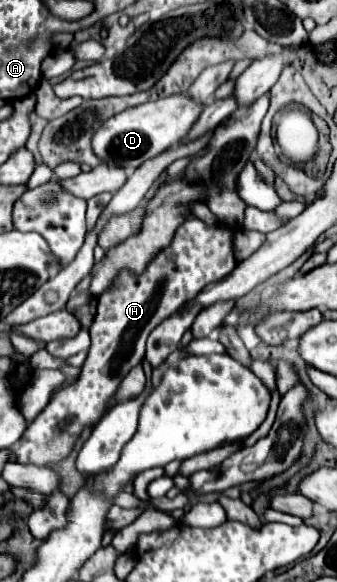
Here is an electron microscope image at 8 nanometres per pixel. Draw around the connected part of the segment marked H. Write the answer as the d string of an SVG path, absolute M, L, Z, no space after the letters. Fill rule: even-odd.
M191 216L177 230L171 246L159 252L141 276L121 272L115 290L105 292L97 302L97 314L91 324L91 348L79 380L59 392L27 426L17 448L19 462L45 466L65 458L81 430L89 424L97 424L105 416L105 408L123 376L127 376L127 372L143 360L145 340L151 330L171 316L181 304L193 300L203 286L231 274L235 266L233 230L227 226L207 226L199 218Z

